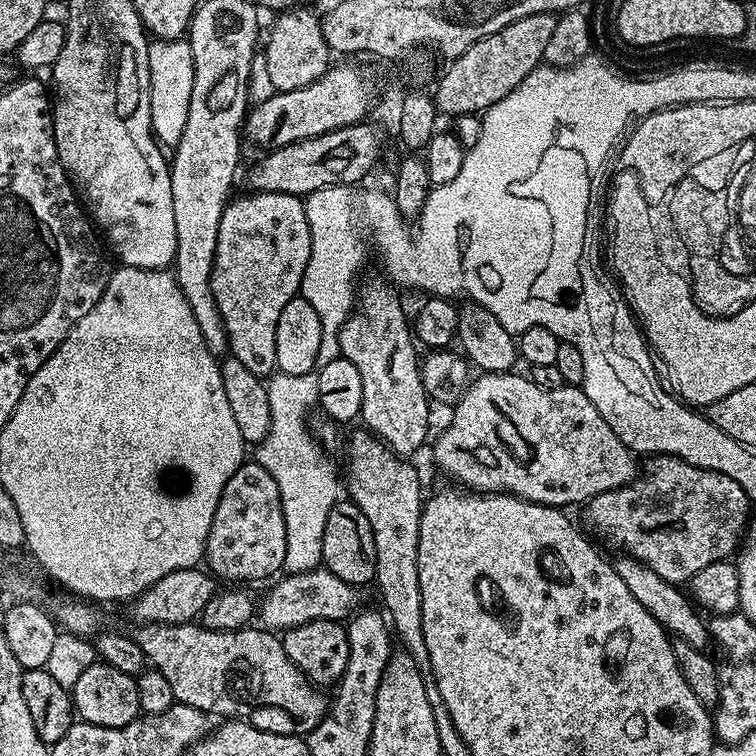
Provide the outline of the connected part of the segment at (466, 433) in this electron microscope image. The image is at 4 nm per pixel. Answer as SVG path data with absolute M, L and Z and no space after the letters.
M515 371L485 372L477 375L477 380L475 377L471 381L470 387L464 391L463 396L456 401L451 409L451 412L453 411L452 421L445 426L444 433L437 438L436 445L432 448L432 456L436 459L437 466L452 479L449 481L474 492L506 492L510 496L517 496L535 504L548 504L552 508L563 509L565 506L568 506L564 504L583 505L606 490L623 488L625 484L637 479L637 457L618 438L618 434L614 434L614 430L610 430L610 426L606 426L606 418L602 418L602 414L598 414L598 410L594 410L594 402L590 402L590 398L586 398L583 387L565 386L558 390L542 390L542 386L535 384L527 375L516 375Z

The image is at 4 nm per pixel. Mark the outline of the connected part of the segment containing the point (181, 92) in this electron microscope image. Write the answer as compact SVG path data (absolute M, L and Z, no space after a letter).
M153 39L148 46L148 65L152 135L161 145L175 146L182 138L182 126L186 126L186 110L190 106L190 90L194 74L194 58L187 39Z

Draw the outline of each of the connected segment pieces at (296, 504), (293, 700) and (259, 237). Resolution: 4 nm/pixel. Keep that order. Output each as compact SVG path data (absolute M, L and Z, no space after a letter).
M276 374L267 381L270 394L270 430L255 449L255 463L270 470L278 482L282 498L282 518L286 518L286 558L283 571L309 572L322 564L322 534L326 517L342 496L342 480L336 477L326 453L308 429L308 407L316 404L318 386L311 375Z
M196 622L141 624L135 630L145 661L170 682L177 704L194 706L219 718L247 717L248 708L281 708L304 727L305 733L313 732L328 710L323 691L290 662L283 639L275 631L249 626L233 632L211 632Z
M252 192L247 195L237 195L220 219L218 246L212 267L212 289L226 326L228 352L252 373L268 378L277 371L278 350L274 334L278 334L278 314L282 314L286 302L300 292L306 262L310 262L310 226L306 222L301 197L281 192Z

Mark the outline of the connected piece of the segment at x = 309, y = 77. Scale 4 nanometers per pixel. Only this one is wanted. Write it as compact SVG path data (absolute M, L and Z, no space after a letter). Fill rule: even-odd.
M297 6L279 13L275 19L262 55L266 58L266 71L270 73L270 82L274 82L276 91L289 92L310 86L310 82L318 82L318 78L326 75L330 67L330 49L324 37L321 17L315 16L308 8Z

